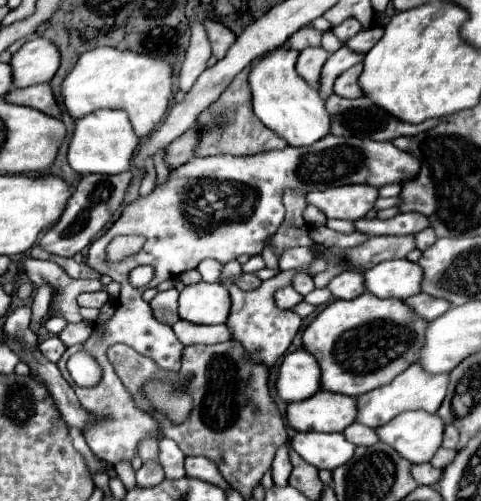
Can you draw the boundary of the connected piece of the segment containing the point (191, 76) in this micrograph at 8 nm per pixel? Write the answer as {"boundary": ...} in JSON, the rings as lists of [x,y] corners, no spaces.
{"boundary":[[[191,22],[191,44],[185,52],[185,60],[179,70],[177,86],[181,92],[189,92],[199,74],[207,68],[207,60],[211,58],[211,46],[201,22]]]}

